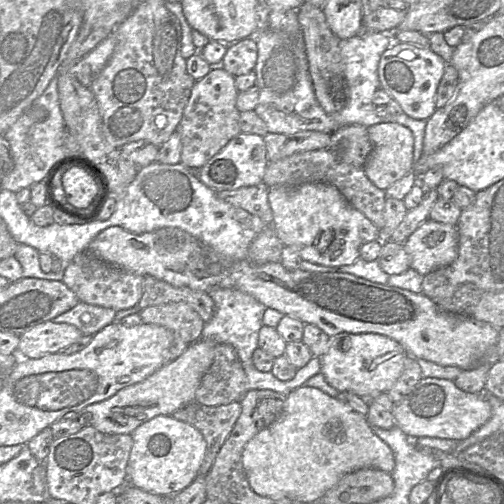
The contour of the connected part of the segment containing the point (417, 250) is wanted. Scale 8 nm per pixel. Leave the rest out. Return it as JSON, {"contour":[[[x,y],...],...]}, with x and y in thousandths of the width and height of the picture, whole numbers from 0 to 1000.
{"contour":[[[849,433],[800,482],[813,510],[813,532],[839,550],[853,540],[895,524],[909,506],[909,458],[895,444],[865,440]]]}

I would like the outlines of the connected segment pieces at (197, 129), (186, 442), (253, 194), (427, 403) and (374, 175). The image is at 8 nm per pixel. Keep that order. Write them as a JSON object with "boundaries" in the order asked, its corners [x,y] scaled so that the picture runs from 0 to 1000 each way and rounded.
{"boundaries":[[[[423,131],[407,153],[387,163],[361,236],[349,254],[361,282],[359,323],[367,331],[397,335],[460,274],[478,264],[478,222],[468,212],[472,185],[466,153],[440,131]]],[[[315,823],[270,849],[252,921],[252,958],[284,974],[343,986],[395,942],[411,879],[385,845],[339,823]]],[[[524,361],[506,369],[427,381],[440,399],[512,429],[530,448],[542,444],[542,425],[532,399],[534,371]]],[[[837,750],[794,798],[776,813],[784,841],[812,869],[859,867],[915,875],[974,827],[974,806],[958,780],[927,780],[903,764],[901,756],[869,750]]],[[[788,242],[742,246],[728,258],[740,296],[720,335],[730,355],[764,379],[819,339],[821,270]]]]}

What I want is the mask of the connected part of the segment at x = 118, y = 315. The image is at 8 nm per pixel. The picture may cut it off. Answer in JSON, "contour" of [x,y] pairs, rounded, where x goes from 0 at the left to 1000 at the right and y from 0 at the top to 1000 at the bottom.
{"contour":[[[157,599],[149,609],[115,625],[103,637],[115,643],[131,641],[147,645],[165,665],[187,667],[208,647],[226,637],[238,639],[246,629],[262,623],[278,623],[280,617],[274,605],[230,619],[220,611]]]}

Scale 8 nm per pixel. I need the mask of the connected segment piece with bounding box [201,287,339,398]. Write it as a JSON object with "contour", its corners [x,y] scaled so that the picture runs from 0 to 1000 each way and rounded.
{"contour":[[[425,569],[413,583],[425,597],[427,613],[419,635],[405,641],[399,673],[427,683],[456,683],[468,692],[492,754],[494,774],[528,772],[571,784],[597,766],[611,766],[635,772],[653,786],[669,790],[673,776],[653,764],[637,740],[635,710],[621,706],[603,728],[589,734],[585,748],[573,756],[558,756],[538,736],[518,738],[506,728],[500,706],[506,692],[512,690],[516,651],[520,645],[548,651],[563,627],[560,619],[528,611],[498,585],[462,571]]]}

